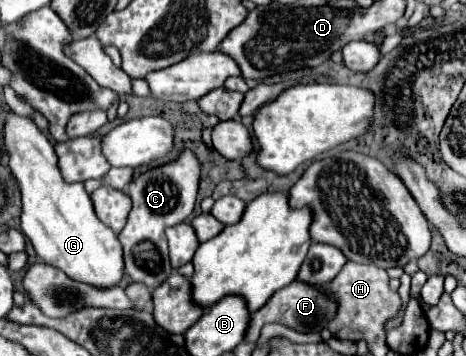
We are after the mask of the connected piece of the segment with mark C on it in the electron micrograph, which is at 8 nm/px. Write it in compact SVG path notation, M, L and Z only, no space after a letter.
M184 149L180 157L176 157L170 163L164 163L160 167L136 175L128 183L128 197L132 199L132 209L128 213L128 223L120 231L118 239L124 247L126 273L132 277L132 281L144 283L146 287L154 289L166 277L172 275L164 229L182 223L192 213L198 185L200 185L200 161L190 149Z

